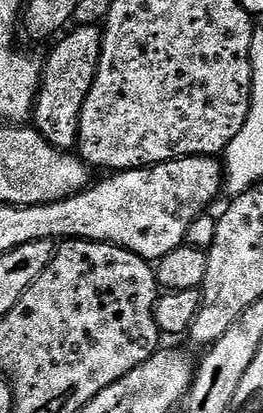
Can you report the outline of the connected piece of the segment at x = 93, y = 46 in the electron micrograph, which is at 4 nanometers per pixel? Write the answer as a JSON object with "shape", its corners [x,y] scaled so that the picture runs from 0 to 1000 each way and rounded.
{"shape":[[[293,61],[213,102],[221,109],[190,123],[186,140],[167,140],[156,215],[141,225],[118,293],[141,320],[217,361],[262,366],[293,349],[316,249],[369,189],[369,155],[384,140],[384,85],[388,73],[365,61]]]}

